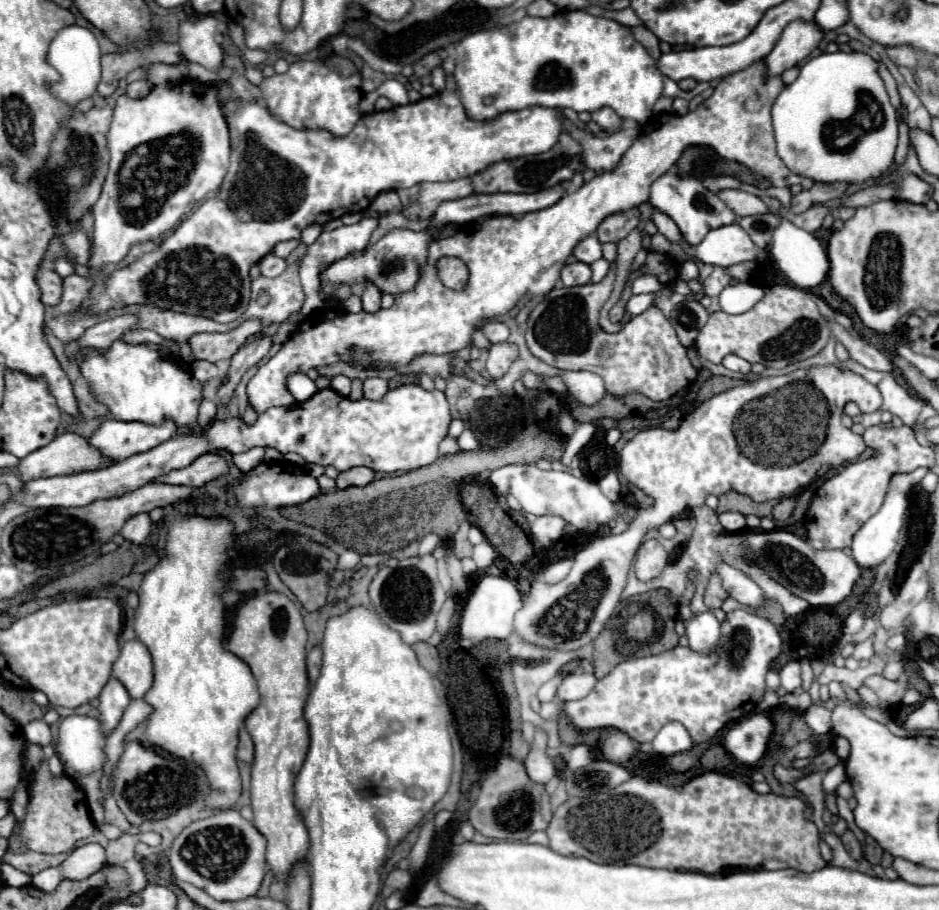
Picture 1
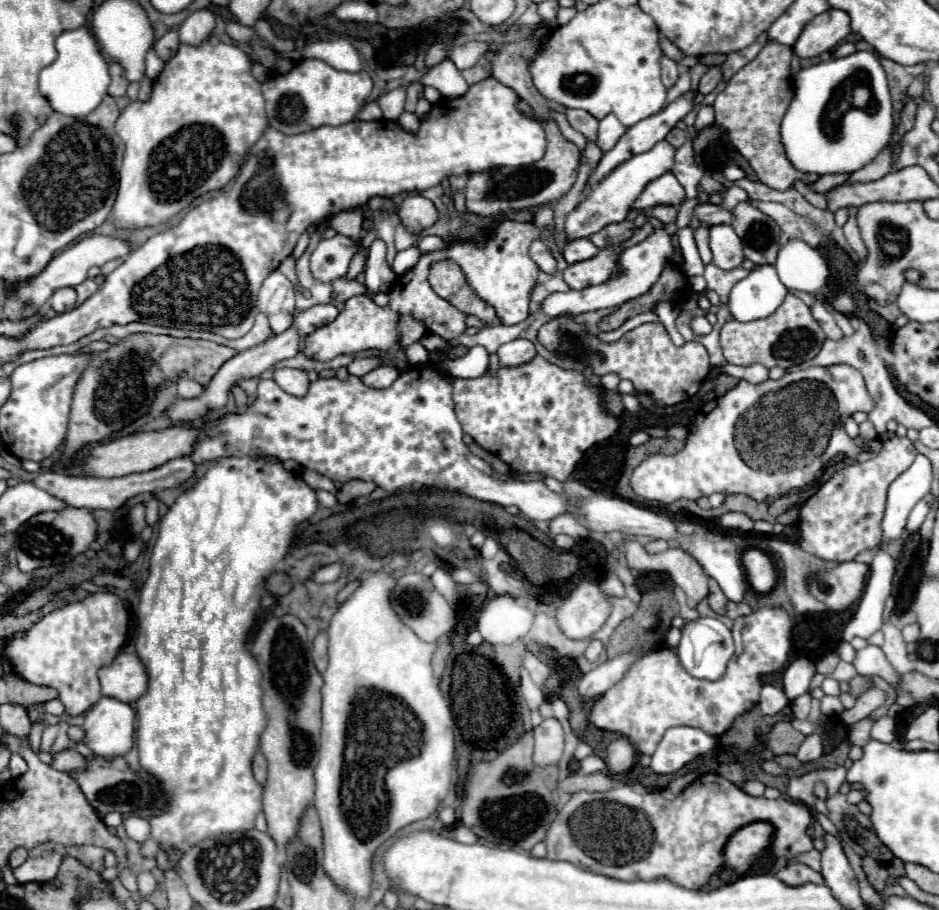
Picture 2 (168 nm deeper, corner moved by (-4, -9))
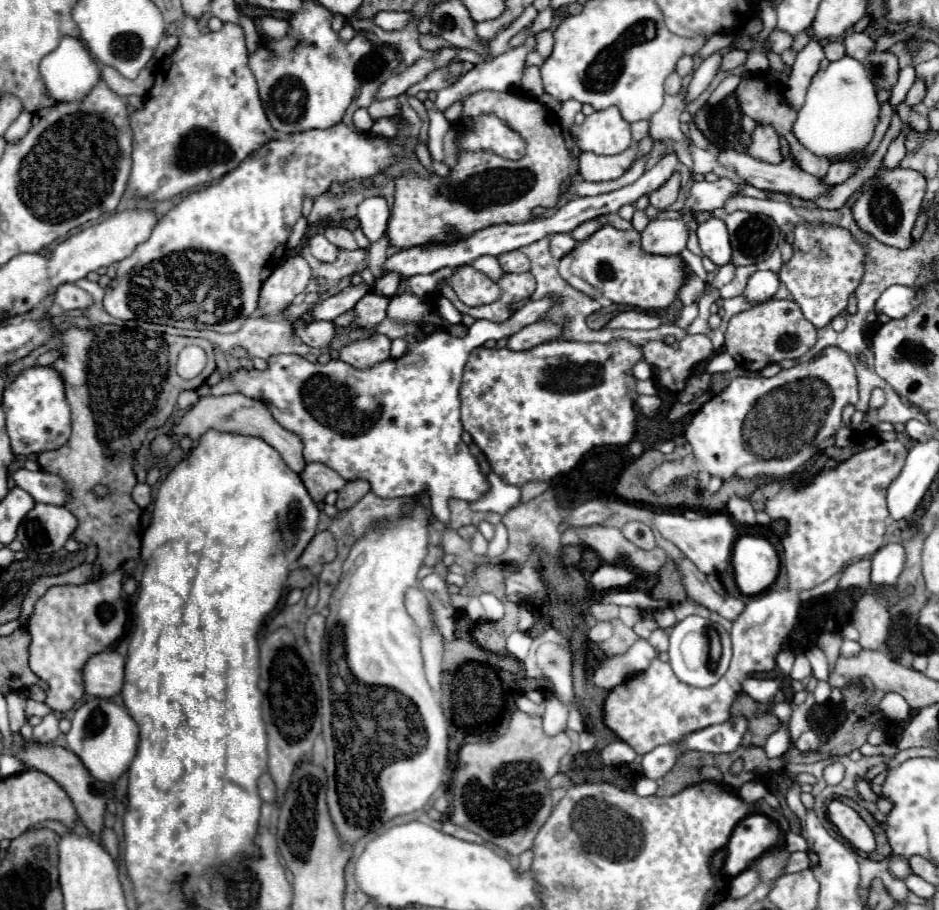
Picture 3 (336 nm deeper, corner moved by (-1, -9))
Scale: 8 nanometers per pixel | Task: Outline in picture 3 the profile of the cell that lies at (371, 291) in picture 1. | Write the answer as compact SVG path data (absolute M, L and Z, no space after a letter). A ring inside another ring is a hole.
M365 197L357 207L357 219L369 241L377 241L385 235L389 221L389 207L385 197Z

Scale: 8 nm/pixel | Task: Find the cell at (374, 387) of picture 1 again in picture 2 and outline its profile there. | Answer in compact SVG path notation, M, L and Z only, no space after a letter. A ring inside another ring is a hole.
M376 367L374 371L362 377L362 383L372 389L388 389L398 379L398 375L400 371L394 367Z

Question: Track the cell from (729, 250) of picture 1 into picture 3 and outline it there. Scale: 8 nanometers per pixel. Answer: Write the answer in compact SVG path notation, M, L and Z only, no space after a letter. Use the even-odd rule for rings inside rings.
M709 217L705 223L697 225L697 237L703 255L707 255L717 267L727 265L731 261L731 245L729 233L721 219Z

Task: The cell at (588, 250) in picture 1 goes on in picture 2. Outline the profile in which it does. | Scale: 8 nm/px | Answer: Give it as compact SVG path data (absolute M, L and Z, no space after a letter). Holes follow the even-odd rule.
M574 239L574 241L568 241L564 245L564 259L568 263L578 263L578 261L586 261L590 257L596 257L600 253L600 249L590 241L590 239Z

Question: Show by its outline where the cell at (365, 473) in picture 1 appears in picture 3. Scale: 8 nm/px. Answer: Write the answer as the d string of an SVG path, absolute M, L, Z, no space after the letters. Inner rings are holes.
M347 481L347 485L339 491L339 499L337 499L337 509L339 511L347 511L349 507L353 507L363 495L369 493L369 483L367 481Z

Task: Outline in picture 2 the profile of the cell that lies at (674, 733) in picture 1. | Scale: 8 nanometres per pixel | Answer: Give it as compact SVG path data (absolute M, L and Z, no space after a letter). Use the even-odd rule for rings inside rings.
M672 727L664 733L656 753L652 755L650 769L654 773L676 773L692 759L706 755L714 745L716 737L710 737L700 729Z

